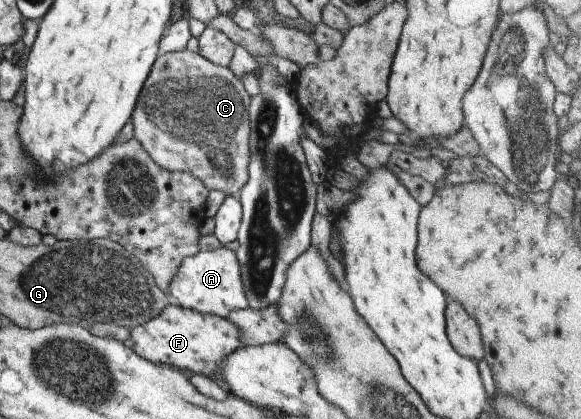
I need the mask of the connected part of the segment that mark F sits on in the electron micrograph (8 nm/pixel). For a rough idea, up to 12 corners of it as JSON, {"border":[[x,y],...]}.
{"border":[[181,308],[128,331],[153,364],[216,382],[239,344],[229,320]]}

